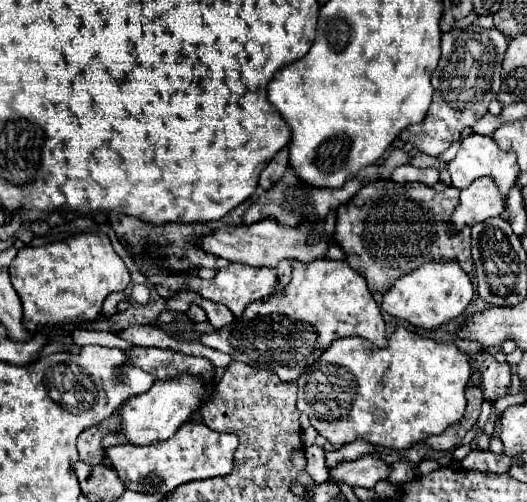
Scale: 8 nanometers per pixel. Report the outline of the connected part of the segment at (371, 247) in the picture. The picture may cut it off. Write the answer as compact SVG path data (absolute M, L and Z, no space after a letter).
M376 179L364 185L358 195L338 207L334 239L346 253L346 263L366 277L372 293L388 291L396 279L418 269L426 261L456 259L470 273L474 263L470 255L470 227L450 233L450 217L458 205L458 189L448 187L436 193L424 183L396 183Z

